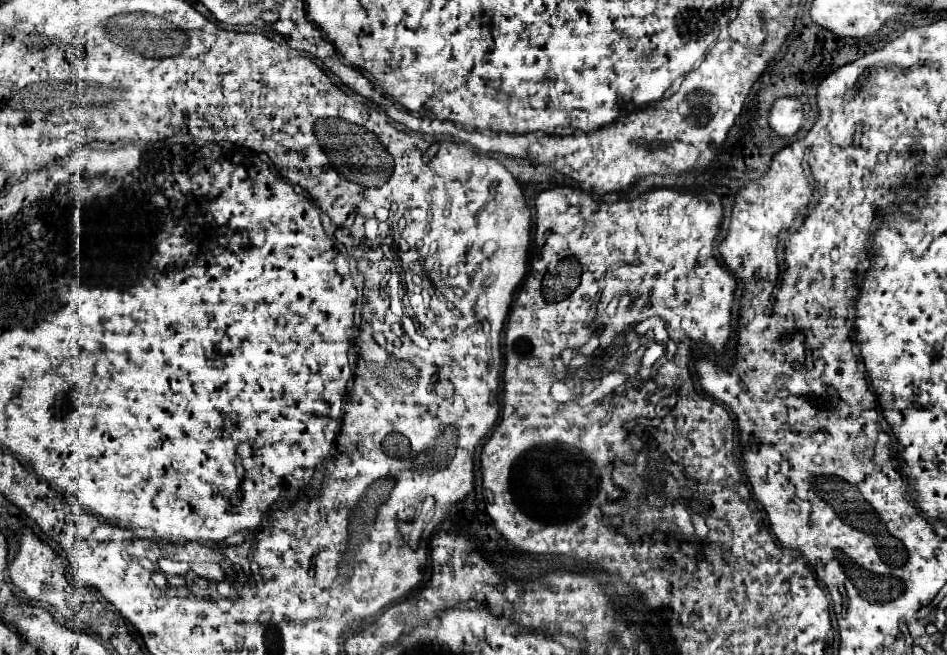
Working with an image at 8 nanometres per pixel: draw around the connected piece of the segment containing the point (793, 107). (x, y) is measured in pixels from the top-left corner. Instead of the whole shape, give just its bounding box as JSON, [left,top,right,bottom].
[769,99,803,137]

